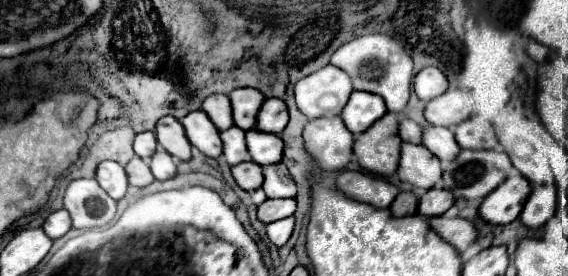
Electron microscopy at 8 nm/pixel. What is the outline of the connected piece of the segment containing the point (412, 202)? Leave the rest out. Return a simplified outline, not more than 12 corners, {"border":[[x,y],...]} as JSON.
{"border":[[402,191],[390,205],[392,215],[416,215],[418,197]]}

